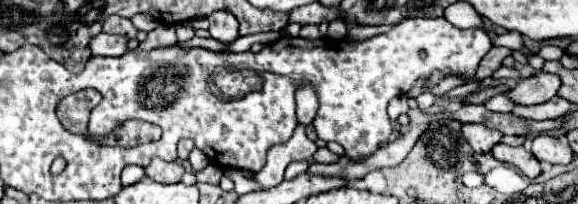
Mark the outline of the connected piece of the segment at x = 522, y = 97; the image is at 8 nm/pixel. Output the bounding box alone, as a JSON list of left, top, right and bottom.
[506,73,560,105]

